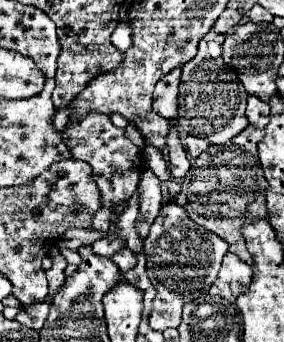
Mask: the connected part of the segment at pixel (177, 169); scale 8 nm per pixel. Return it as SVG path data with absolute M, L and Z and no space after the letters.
M169 118L169 134L167 134L167 150L169 150L169 164L171 164L171 174L173 178L183 178L189 170L189 160L185 156L185 150L179 142L179 132L175 130L175 120Z

